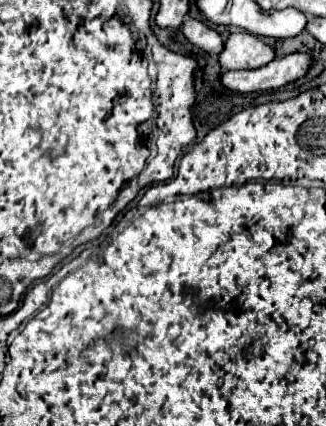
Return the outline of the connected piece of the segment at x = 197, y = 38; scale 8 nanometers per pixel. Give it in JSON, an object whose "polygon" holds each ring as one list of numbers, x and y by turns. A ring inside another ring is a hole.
{"polygon":[[187,18,183,24,183,34,187,36,189,42,193,42,195,46,203,48,209,54,219,54,225,40,213,30,209,28,205,22,195,20,195,18]]}

